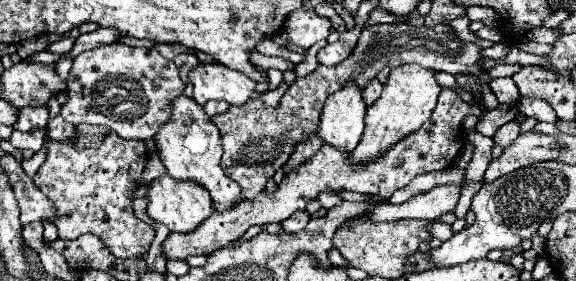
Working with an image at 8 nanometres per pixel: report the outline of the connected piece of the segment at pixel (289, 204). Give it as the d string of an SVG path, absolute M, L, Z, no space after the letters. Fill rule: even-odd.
M442 90L438 96L438 104L432 112L432 118L424 124L424 128L408 136L408 140L396 144L396 148L392 148L392 152L388 152L384 160L378 160L368 168L352 168L352 164L346 162L348 158L346 152L336 152L336 148L328 148L328 144L324 144L312 160L308 160L306 164L284 176L284 180L278 186L278 192L274 194L262 192L258 198L240 204L240 208L232 208L232 212L214 212L212 220L200 224L196 232L188 232L184 236L170 234L162 244L162 252L166 260L188 260L190 256L212 254L214 250L224 248L236 238L240 238L254 224L270 224L270 222L286 220L292 212L302 210L306 202L316 198L322 190L354 190L360 194L378 194L382 198L390 198L394 190L404 188L412 178L454 166L456 154L464 146L460 124L464 116L468 115L481 116L478 104L464 102L460 94L454 90Z

